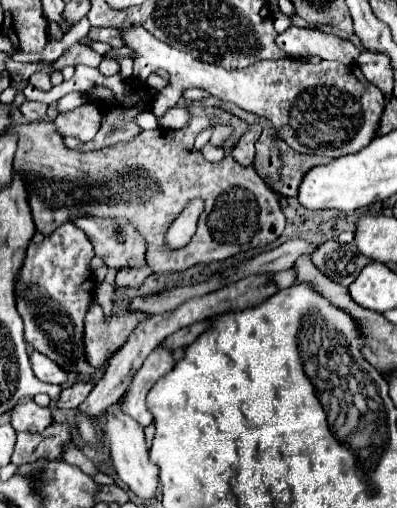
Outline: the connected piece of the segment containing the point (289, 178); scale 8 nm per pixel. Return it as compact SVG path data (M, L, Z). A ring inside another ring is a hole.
M227 102L227 106L223 106L223 110L227 110L227 112L239 116L239 118L245 120L249 126L259 124L259 126L263 128L263 132L261 132L261 136L259 136L259 140L257 140L257 144L255 144L257 154L255 154L253 168L257 170L257 174L259 174L269 186L273 186L275 190L279 190L279 192L285 194L287 198L297 196L299 186L301 186L305 174L307 174L311 168L319 166L319 156L307 156L307 154L295 152L291 146L285 144L285 140L281 140L281 138L275 134L275 128L273 128L273 124L271 124L267 118L259 118L259 116L255 116L255 114L249 114L249 112L245 112L245 110L241 110L239 106L229 104L229 102Z

